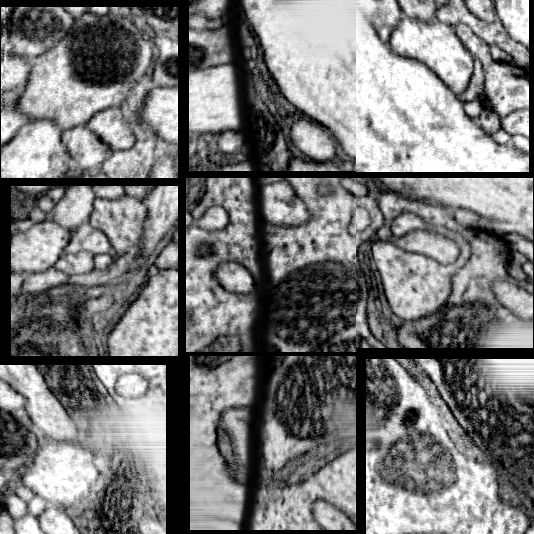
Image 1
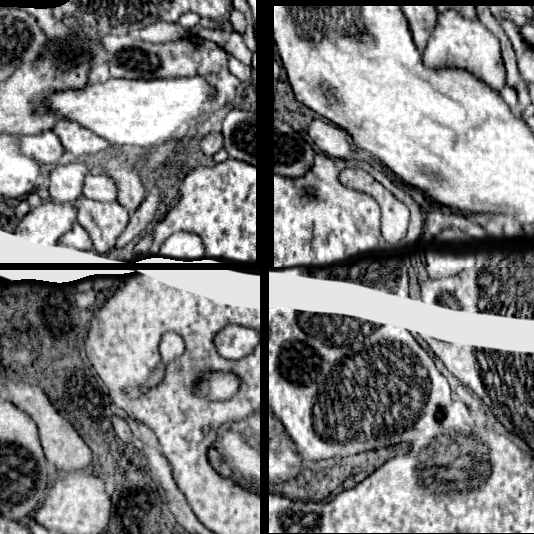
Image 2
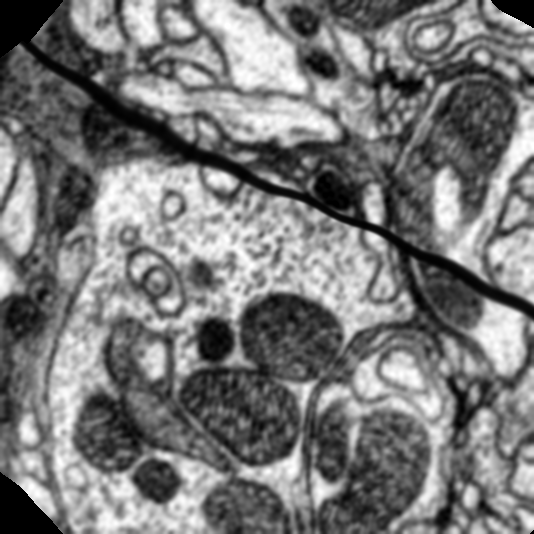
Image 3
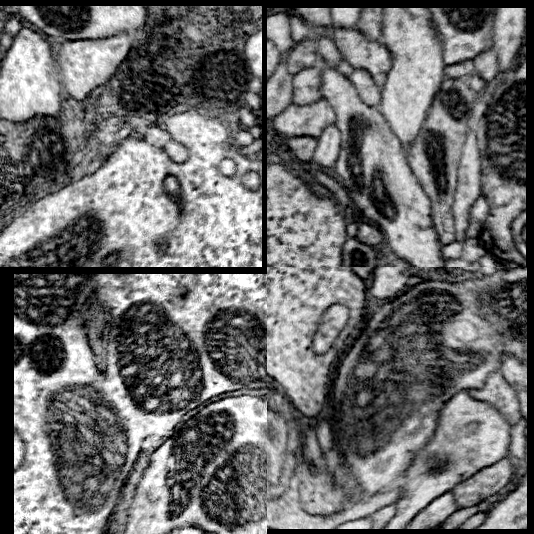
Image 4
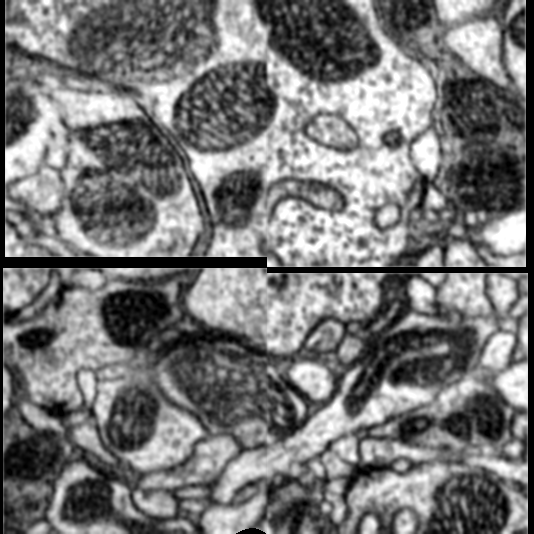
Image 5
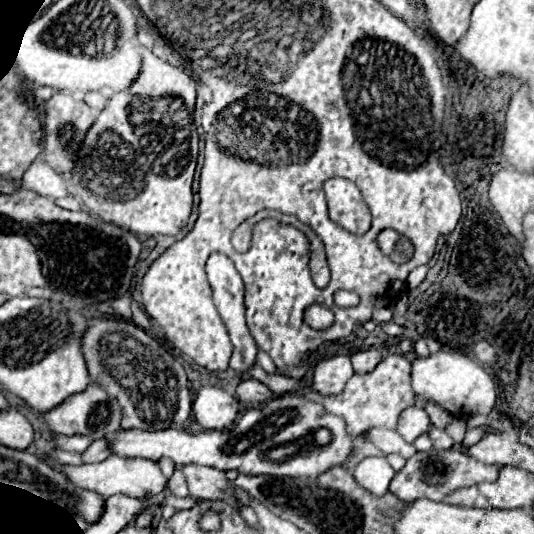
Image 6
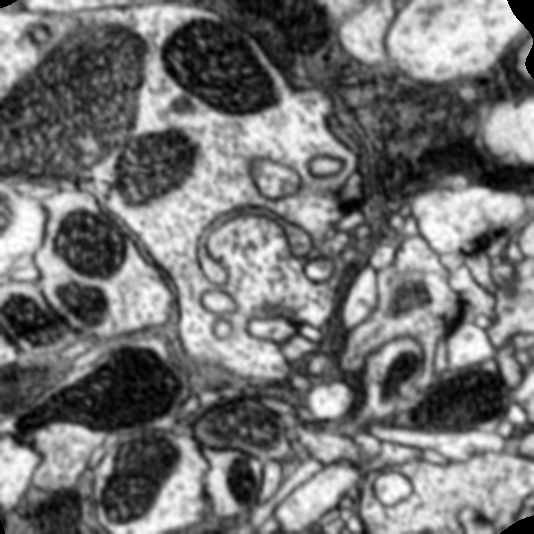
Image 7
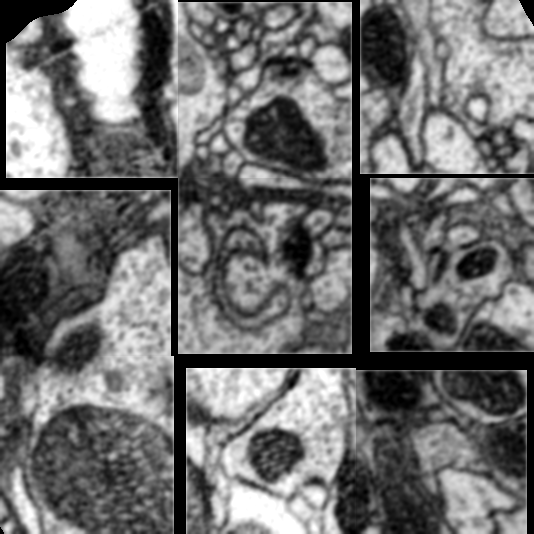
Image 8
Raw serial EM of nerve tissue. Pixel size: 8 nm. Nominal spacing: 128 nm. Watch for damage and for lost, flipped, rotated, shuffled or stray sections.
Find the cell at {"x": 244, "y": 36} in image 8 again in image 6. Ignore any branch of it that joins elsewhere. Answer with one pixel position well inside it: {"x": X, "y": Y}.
{"x": 440, "y": 439}

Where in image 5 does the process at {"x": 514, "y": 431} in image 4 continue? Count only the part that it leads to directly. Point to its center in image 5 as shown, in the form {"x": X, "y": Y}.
{"x": 195, "y": 491}

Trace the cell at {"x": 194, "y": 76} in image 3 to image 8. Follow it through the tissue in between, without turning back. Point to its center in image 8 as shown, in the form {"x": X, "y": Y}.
{"x": 331, "y": 64}

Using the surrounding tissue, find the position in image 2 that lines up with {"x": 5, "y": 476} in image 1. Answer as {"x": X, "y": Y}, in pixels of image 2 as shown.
{"x": 11, "y": 506}

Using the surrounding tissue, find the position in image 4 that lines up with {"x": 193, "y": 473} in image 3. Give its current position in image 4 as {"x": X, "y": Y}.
{"x": 77, "y": 374}

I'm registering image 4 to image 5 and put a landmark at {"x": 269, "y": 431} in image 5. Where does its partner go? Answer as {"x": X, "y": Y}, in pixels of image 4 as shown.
{"x": 451, "y": 320}

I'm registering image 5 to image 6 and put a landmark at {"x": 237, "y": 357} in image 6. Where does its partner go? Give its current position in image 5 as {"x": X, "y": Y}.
{"x": 314, "y": 328}

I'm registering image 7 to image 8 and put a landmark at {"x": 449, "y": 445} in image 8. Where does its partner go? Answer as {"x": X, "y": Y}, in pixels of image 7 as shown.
{"x": 80, "y": 435}

